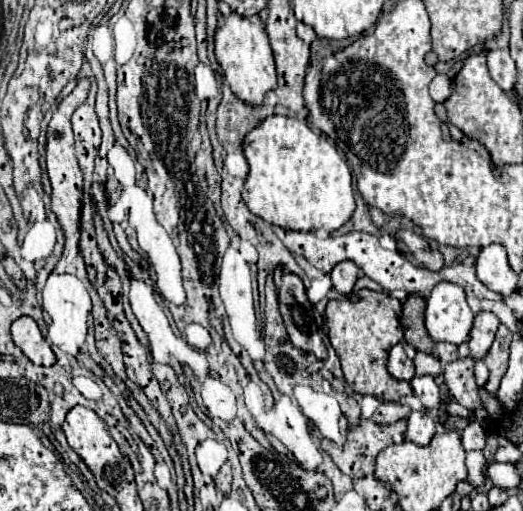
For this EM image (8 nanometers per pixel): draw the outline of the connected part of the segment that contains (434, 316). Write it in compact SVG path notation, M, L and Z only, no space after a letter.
M438 282L426 300L426 330L434 342L462 344L470 340L474 312L460 286Z

